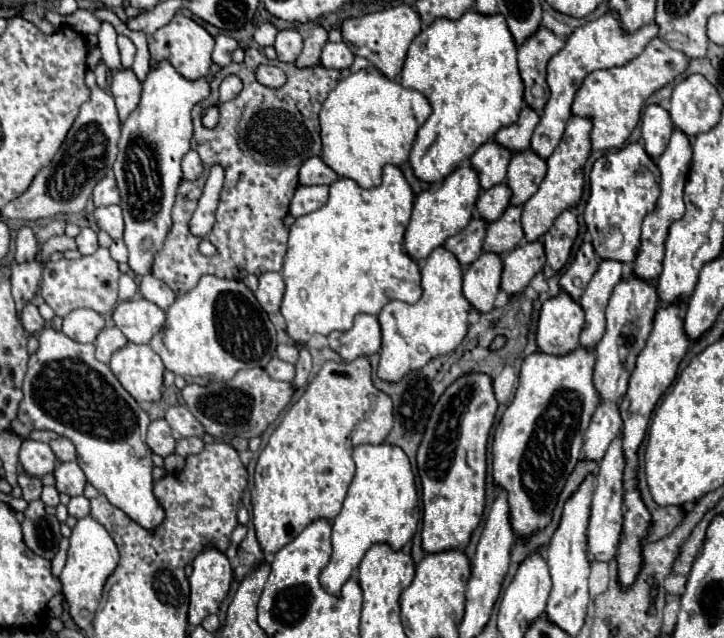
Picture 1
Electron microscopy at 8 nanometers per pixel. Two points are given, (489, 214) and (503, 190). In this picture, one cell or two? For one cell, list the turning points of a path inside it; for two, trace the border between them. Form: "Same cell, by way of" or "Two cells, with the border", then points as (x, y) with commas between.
Same cell, by way of (499, 204)

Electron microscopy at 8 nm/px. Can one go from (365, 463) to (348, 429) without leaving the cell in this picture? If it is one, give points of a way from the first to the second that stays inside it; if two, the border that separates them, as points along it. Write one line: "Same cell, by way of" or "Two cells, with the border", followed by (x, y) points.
Two cells, with the border (346, 498), (350, 483), (352, 483), (354, 473), (356, 473), (356, 463), (354, 463), (352, 457), (354, 447), (362, 443), (380, 444), (385, 442)

